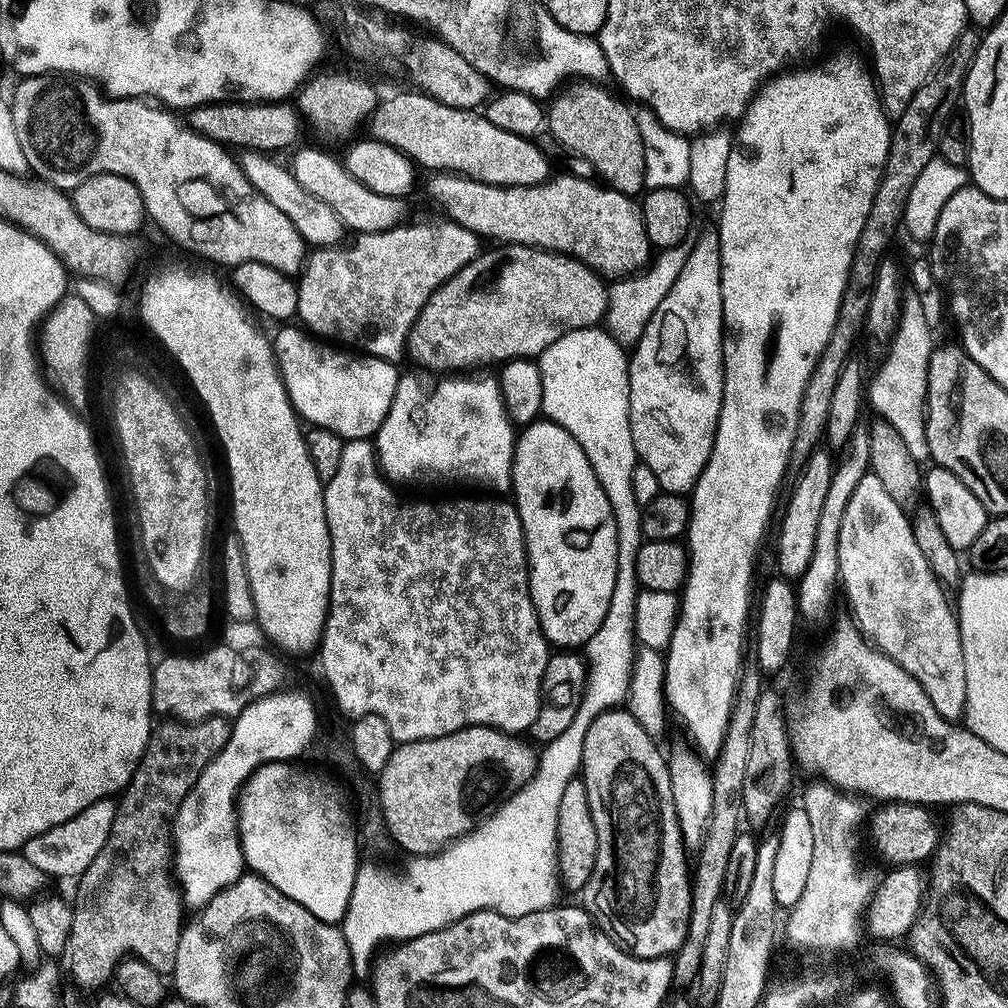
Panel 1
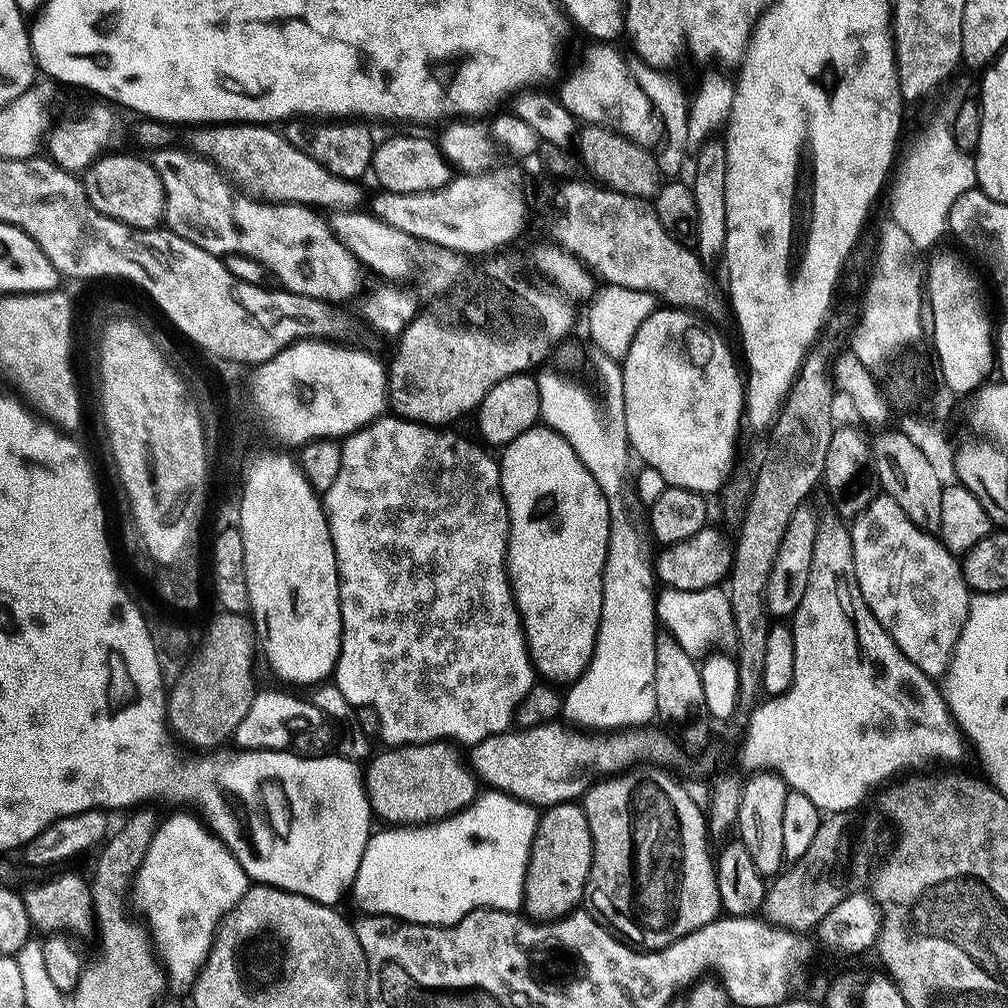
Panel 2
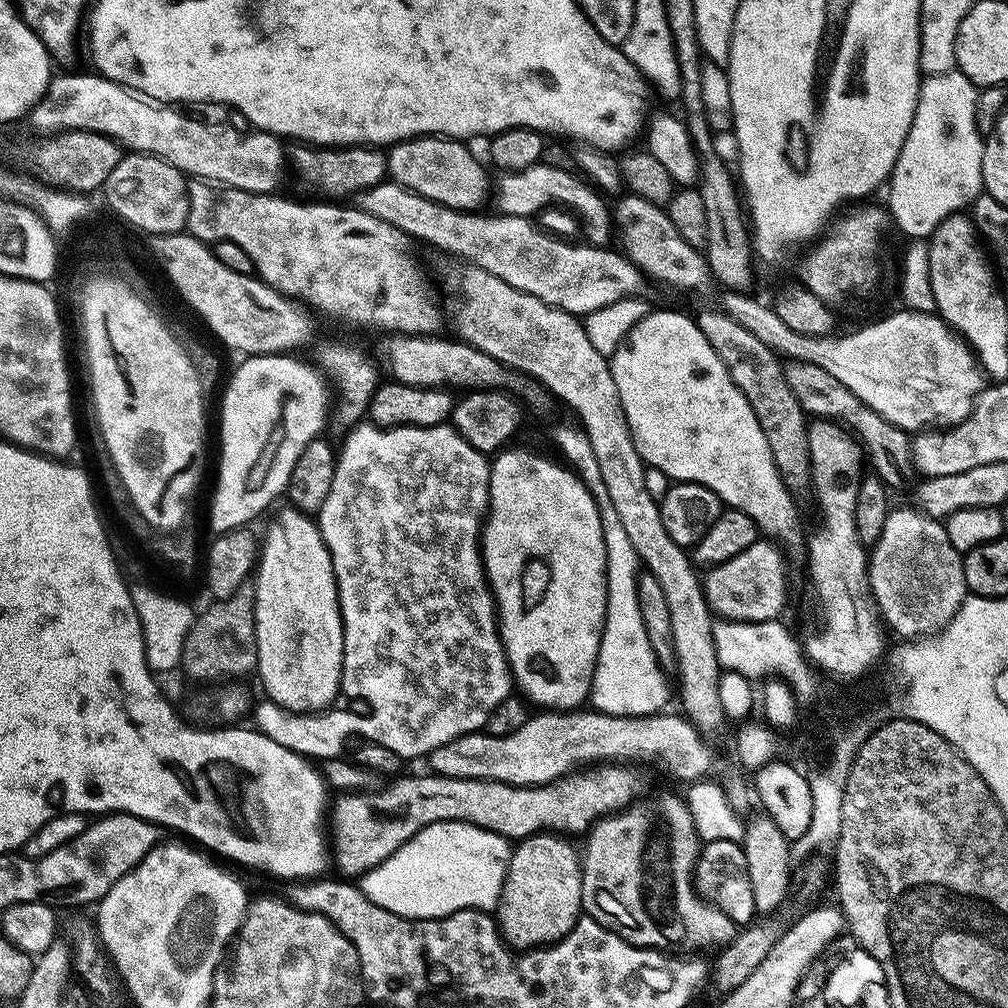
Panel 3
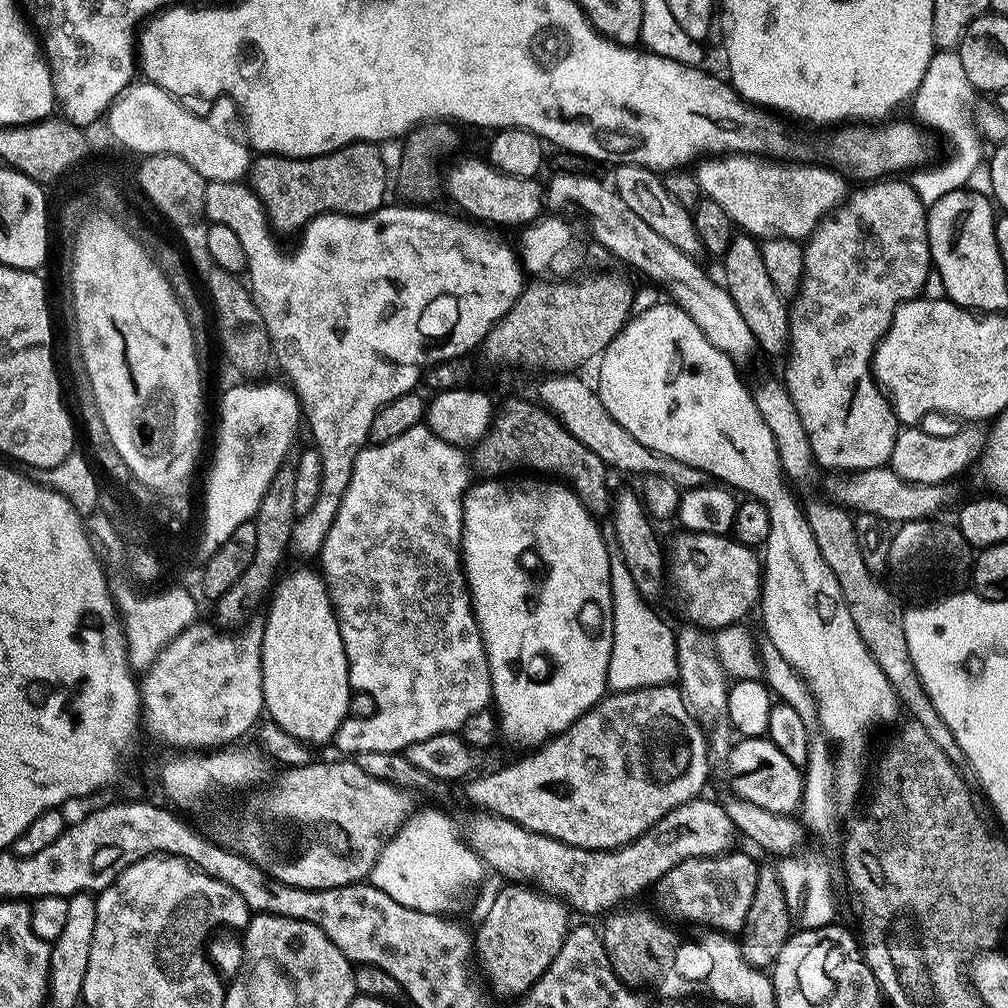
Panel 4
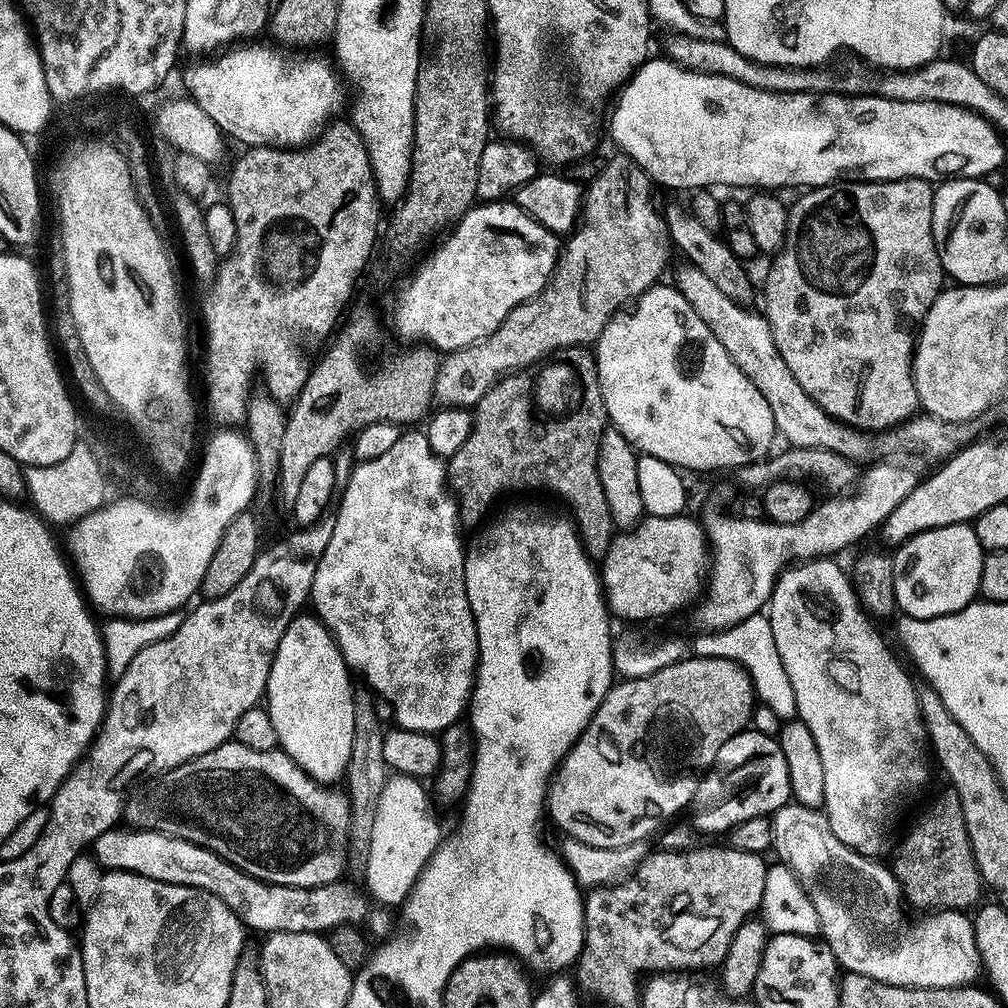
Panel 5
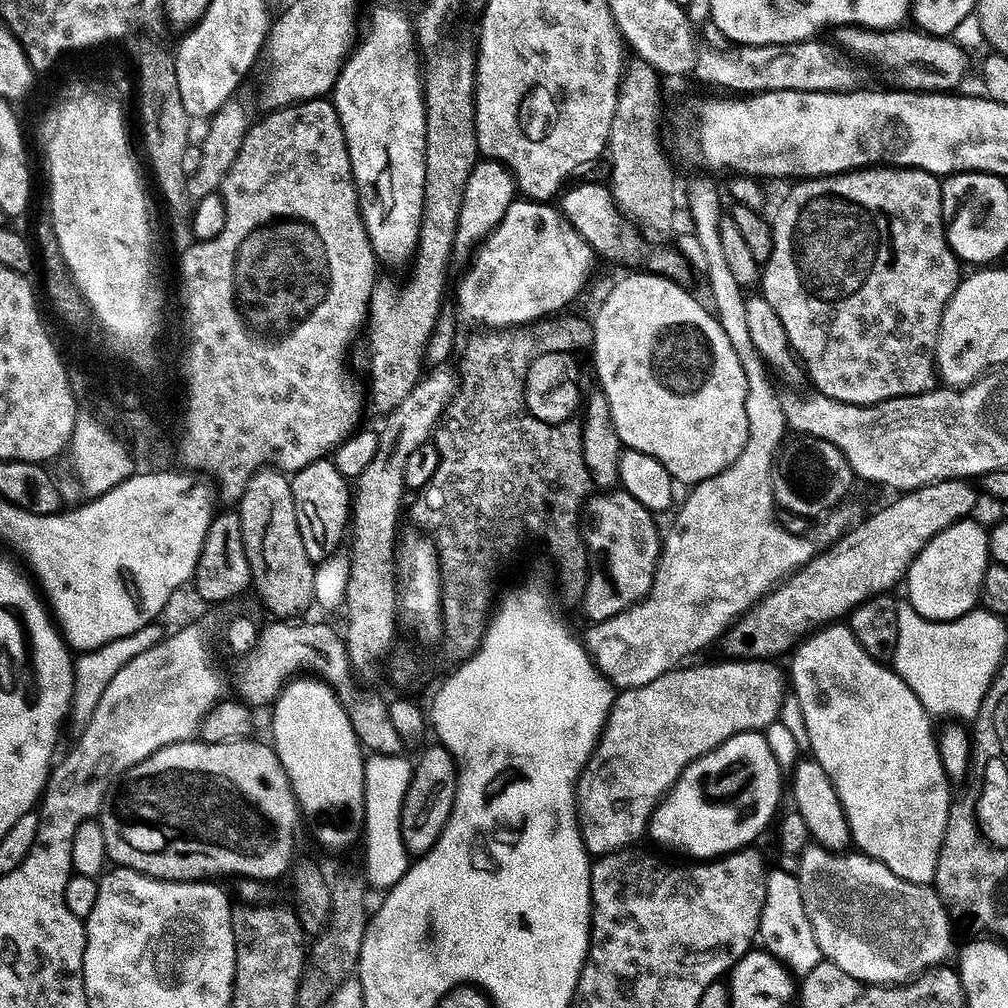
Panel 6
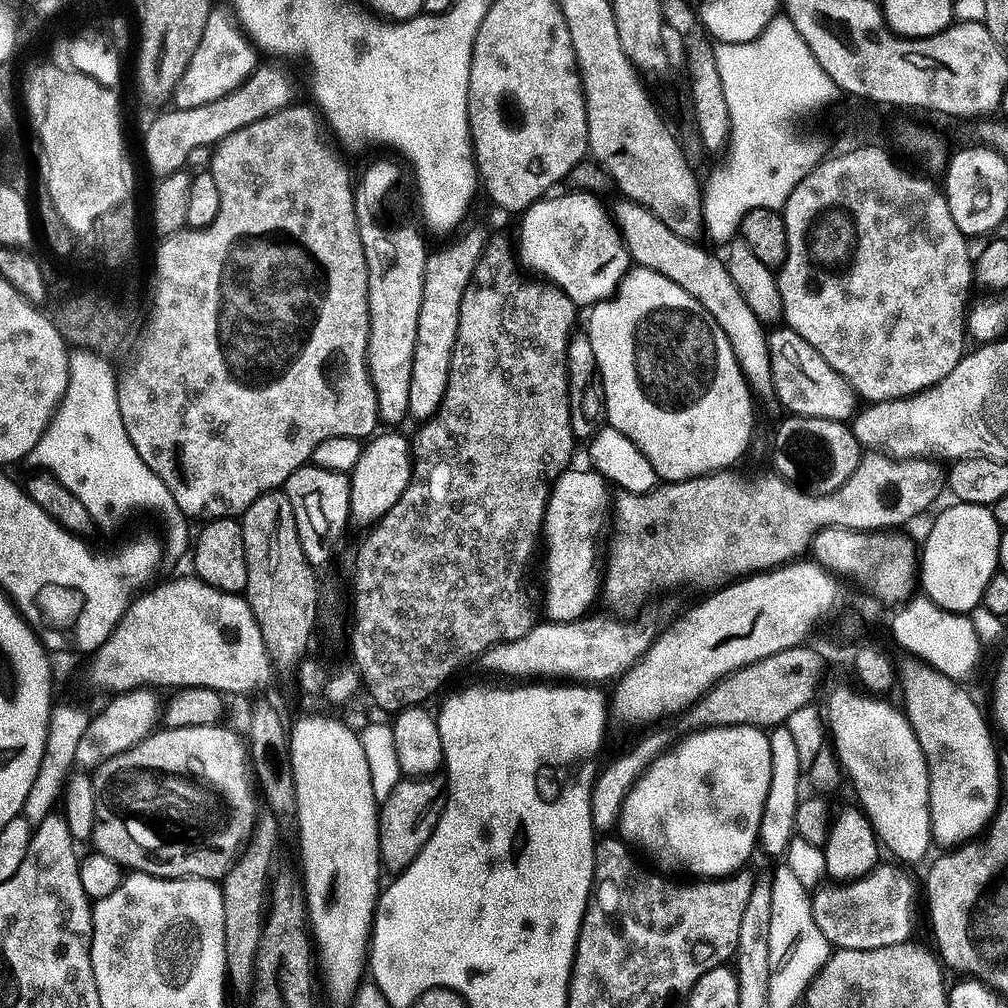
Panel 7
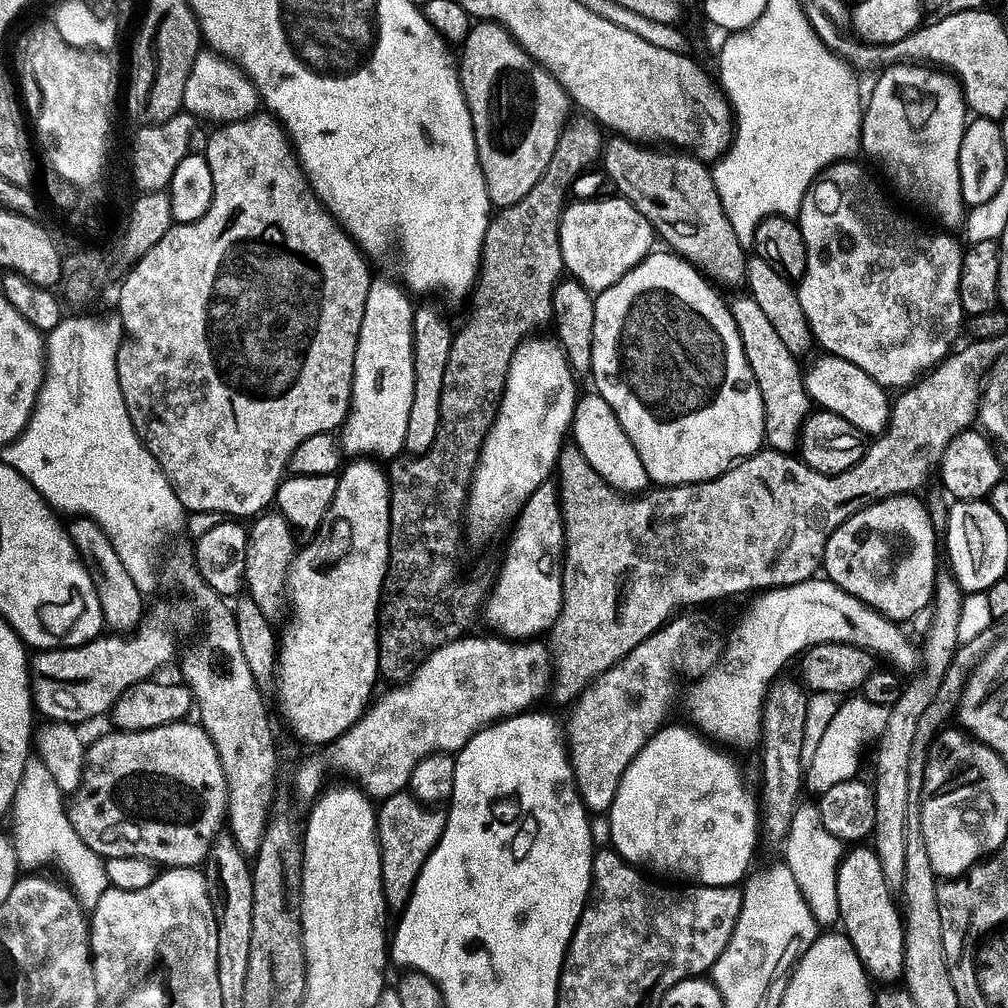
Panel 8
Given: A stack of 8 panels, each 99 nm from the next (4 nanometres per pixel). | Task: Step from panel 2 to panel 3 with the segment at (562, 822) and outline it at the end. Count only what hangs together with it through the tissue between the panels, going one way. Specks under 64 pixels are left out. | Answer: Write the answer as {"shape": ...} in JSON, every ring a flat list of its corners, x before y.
{"shape":[[542,832,519,841,518,847,513,851,512,859,508,861,508,879,504,881,504,894,498,905,500,935,509,948,535,950,551,946,576,929,576,922,584,912,584,873,581,853,576,853,575,846,568,840,571,839,560,834]]}

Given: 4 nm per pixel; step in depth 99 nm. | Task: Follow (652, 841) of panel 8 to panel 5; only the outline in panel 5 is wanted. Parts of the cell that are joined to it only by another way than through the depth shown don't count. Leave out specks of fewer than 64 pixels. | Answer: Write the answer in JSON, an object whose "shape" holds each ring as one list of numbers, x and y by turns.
{"shape":[[755,730,742,732,722,746,712,768,704,773,694,801,694,828,697,833,705,832,708,836,720,836,723,832,725,835,752,819,771,817,791,800,790,770,779,739,763,736]]}

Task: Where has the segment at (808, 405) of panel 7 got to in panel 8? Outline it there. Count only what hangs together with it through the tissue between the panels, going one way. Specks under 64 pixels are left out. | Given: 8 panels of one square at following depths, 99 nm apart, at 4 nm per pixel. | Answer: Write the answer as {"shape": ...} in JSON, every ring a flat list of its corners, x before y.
{"shape":[[826,354,810,370,807,369,804,379,808,395,819,409,844,418,865,437,879,438,887,432,892,418,891,397,887,389,858,366]]}

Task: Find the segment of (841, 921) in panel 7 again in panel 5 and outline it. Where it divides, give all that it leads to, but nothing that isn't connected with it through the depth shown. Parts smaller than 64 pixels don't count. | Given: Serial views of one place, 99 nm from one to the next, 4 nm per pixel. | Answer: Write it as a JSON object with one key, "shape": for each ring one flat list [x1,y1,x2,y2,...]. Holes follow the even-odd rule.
{"shape":[[790,802,773,815,772,825,773,847,782,856,783,865,791,869,808,891,820,915,823,939,831,944,839,967,854,975,900,987,900,980,896,980,896,964,900,964,900,956,904,956,904,948,912,940,903,934,906,924,902,906,906,897,895,873,839,841,827,815,819,809],[852,889,864,890,864,896,851,892],[852,928,860,936,868,932,864,948,848,948]]}

